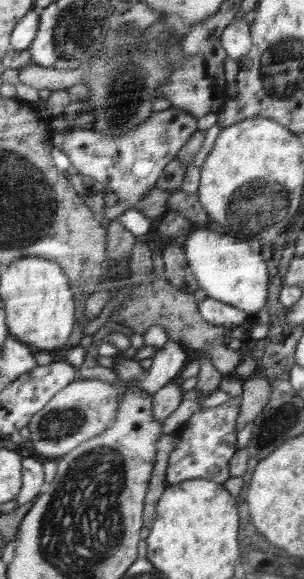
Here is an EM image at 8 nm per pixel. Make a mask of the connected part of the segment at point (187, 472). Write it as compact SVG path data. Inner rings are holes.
M231 396L223 404L196 411L178 432L180 440L171 451L165 483L173 486L191 479L209 479L222 484L229 478L230 462L235 452L235 424L242 398Z

